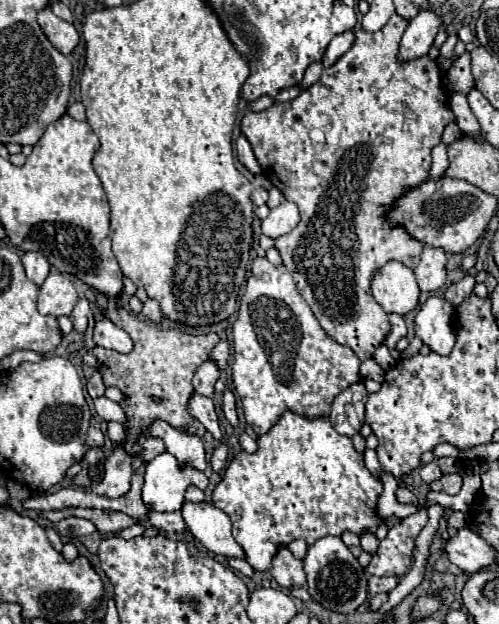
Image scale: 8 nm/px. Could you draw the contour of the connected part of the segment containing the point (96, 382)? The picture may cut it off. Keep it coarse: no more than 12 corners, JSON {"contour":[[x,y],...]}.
{"contour":[[100,373],[88,379],[88,393],[92,399],[102,397],[106,387]]}

